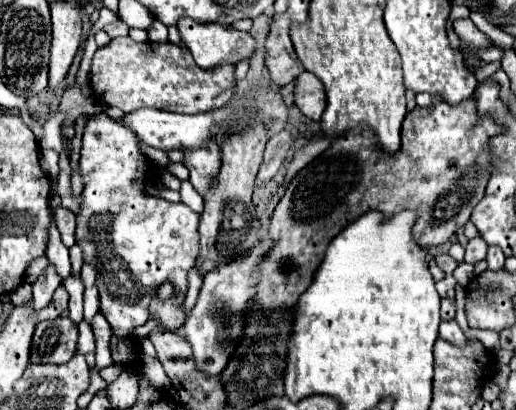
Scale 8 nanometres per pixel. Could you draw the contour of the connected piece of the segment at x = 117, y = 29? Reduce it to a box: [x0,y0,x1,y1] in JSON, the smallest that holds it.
[104,20,128,38]

